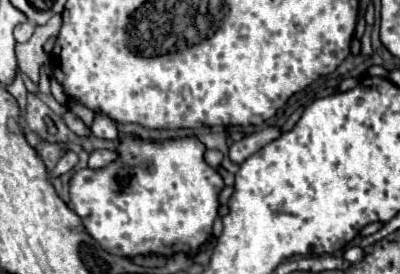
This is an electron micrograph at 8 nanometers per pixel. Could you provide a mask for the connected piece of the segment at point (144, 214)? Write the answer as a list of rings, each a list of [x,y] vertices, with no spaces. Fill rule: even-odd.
[[[129,137],[121,139],[119,161],[105,169],[75,171],[69,183],[73,211],[81,217],[89,235],[113,255],[163,255],[173,253],[197,255],[203,251],[213,235],[213,221],[219,209],[219,193],[225,187],[217,169],[209,167],[203,159],[205,147],[201,143],[137,143]]]

